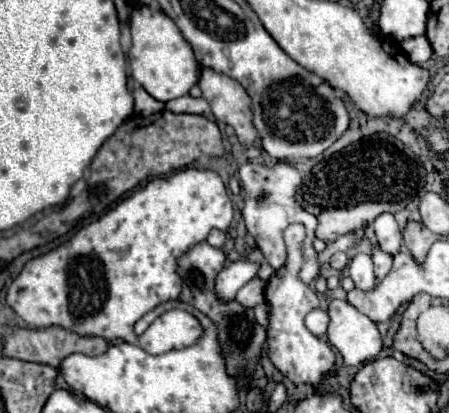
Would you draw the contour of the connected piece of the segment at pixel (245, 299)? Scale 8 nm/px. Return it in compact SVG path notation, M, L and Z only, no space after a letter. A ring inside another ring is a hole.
M252 280L250 284L246 284L238 294L236 294L236 300L242 304L242 306L256 306L260 302L264 302L264 286L266 282L264 280Z

